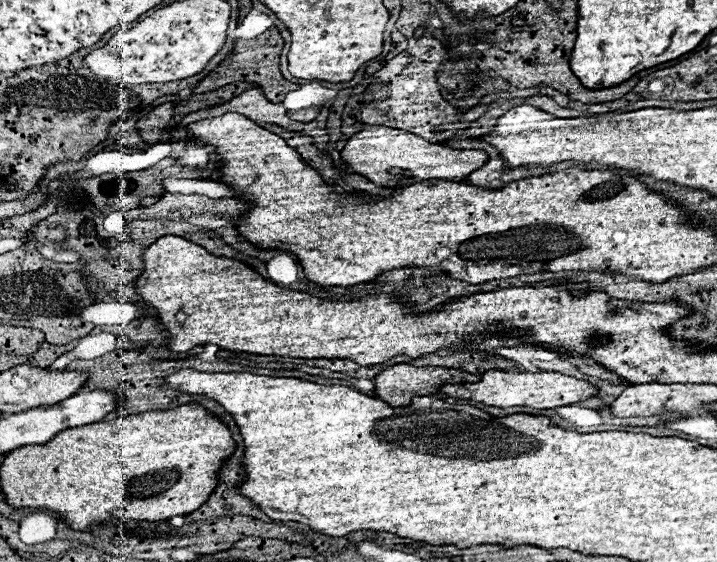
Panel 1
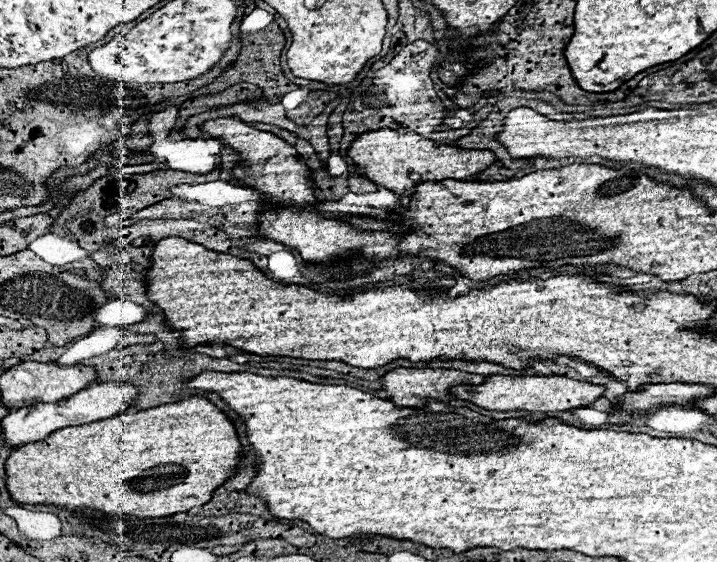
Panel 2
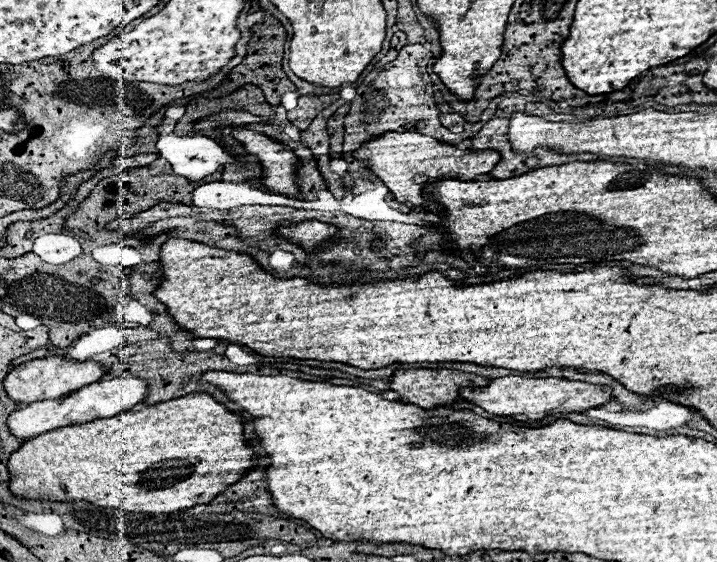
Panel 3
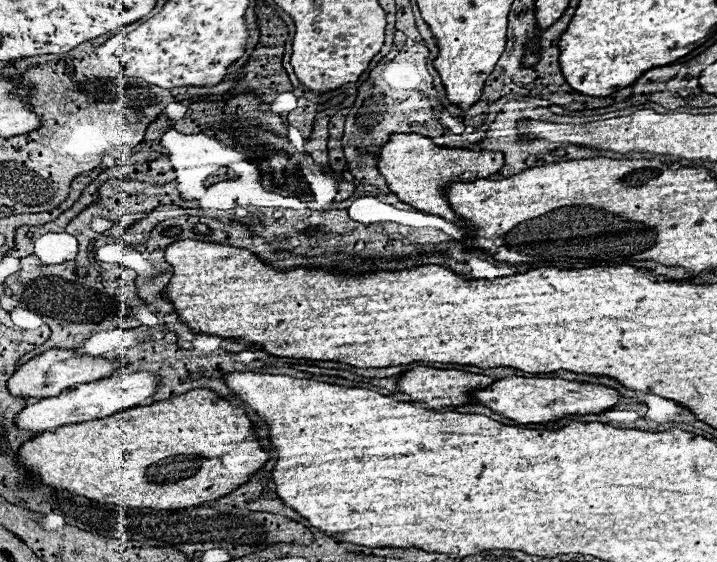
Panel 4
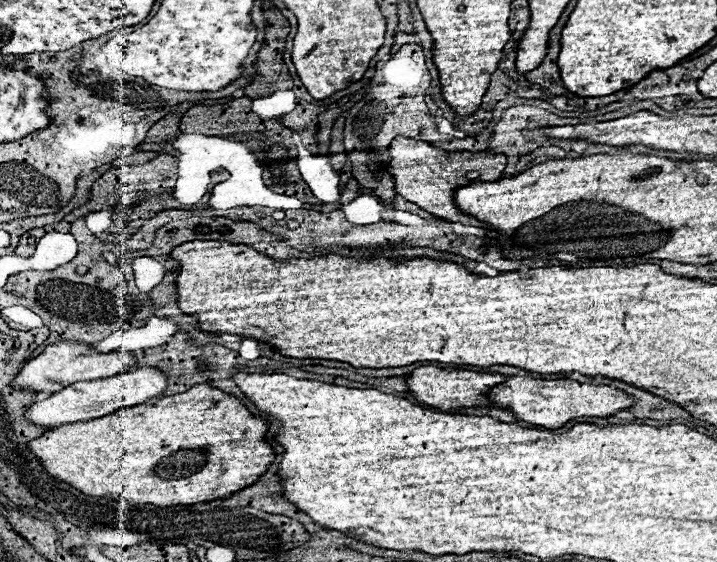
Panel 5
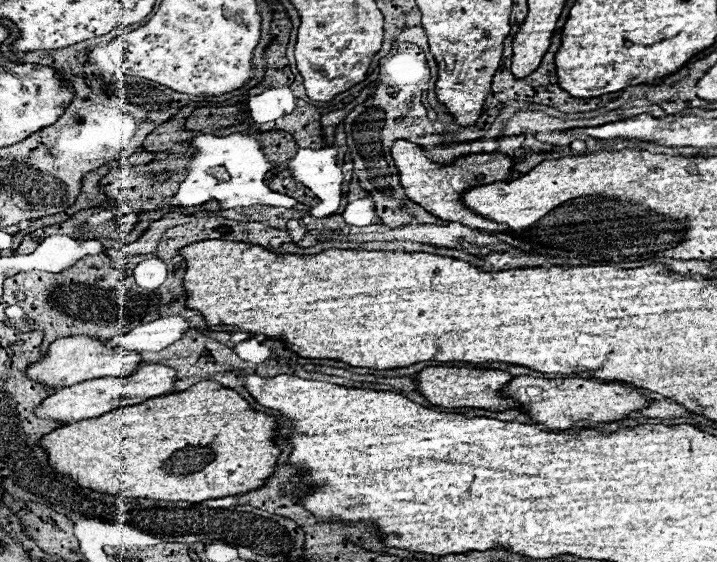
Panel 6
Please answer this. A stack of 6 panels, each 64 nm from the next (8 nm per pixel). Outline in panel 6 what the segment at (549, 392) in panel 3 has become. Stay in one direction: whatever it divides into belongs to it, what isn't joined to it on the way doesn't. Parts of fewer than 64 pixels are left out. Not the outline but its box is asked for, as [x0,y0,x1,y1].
[504,376,650,430]

